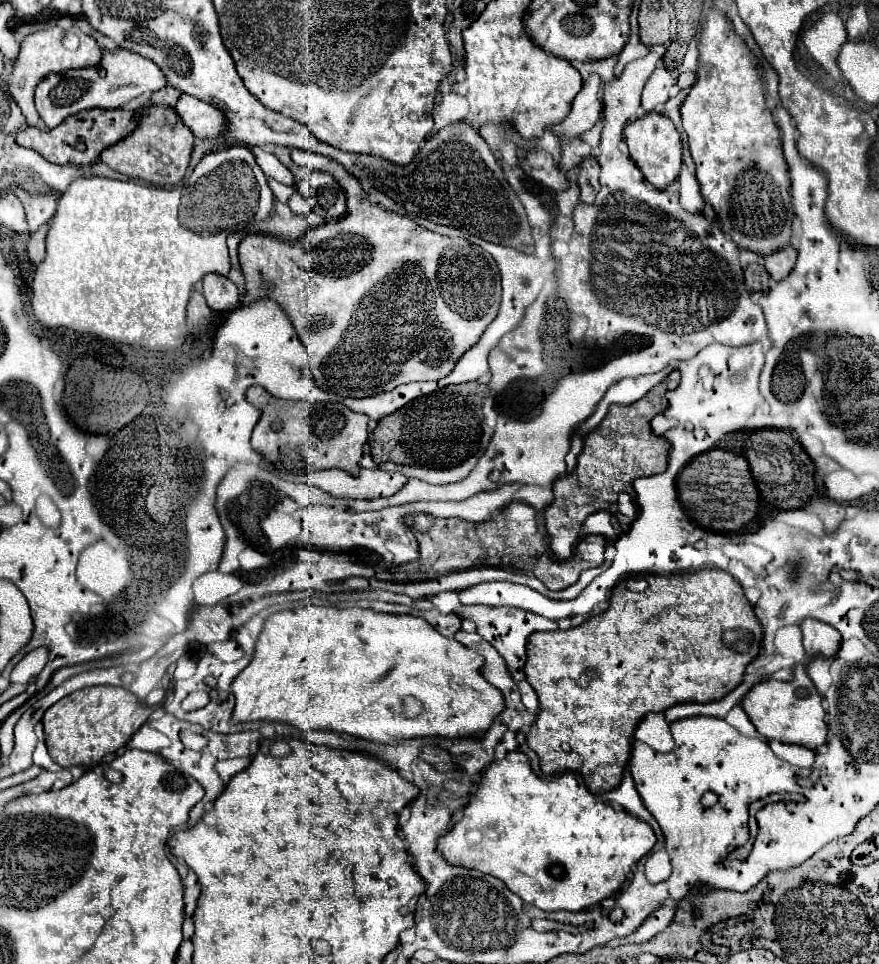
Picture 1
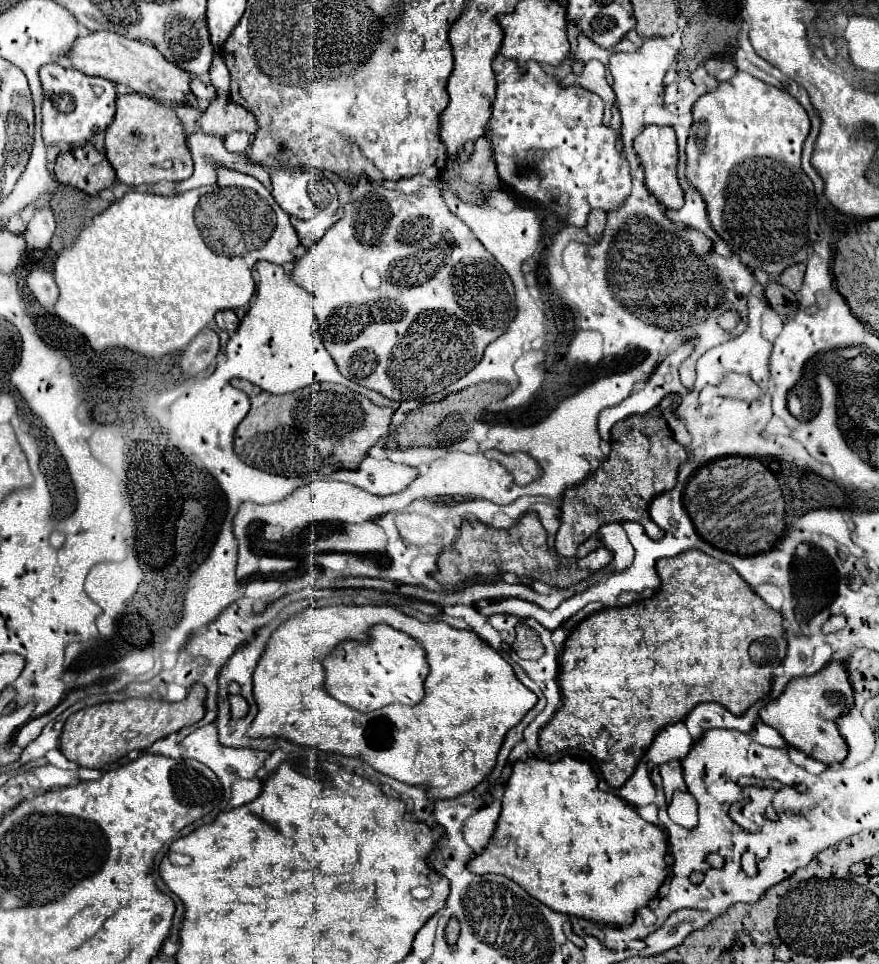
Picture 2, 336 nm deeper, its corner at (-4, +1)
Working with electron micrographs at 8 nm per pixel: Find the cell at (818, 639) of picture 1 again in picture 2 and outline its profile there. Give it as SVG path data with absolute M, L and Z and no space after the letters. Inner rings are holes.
M833 660L811 676L793 678L779 698L769 700L759 710L759 718L775 728L789 746L805 752L815 760L821 760L823 764L833 764L841 762L847 756L847 744L841 738L835 720L837 716L847 712L851 704L853 690L847 682L847 666L843 660Z

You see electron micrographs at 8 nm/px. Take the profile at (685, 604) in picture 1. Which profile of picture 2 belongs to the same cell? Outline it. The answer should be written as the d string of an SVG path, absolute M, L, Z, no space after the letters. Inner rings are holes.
M687 550L673 558L659 560L657 574L661 574L661 586L651 598L629 606L603 608L587 616L587 620L569 634L563 644L557 676L563 704L539 734L543 754L555 754L567 748L581 748L593 754L603 764L605 782L613 788L627 782L655 734L667 724L681 722L697 704L719 702L729 712L743 714L755 700L765 698L773 670L779 666L779 660L785 658L787 650L781 614L767 606L729 564L701 550ZM763 638L775 644L775 652L769 652L765 664L755 664L747 650L753 640ZM603 732L607 732L611 740L601 742L599 736L603 736Z

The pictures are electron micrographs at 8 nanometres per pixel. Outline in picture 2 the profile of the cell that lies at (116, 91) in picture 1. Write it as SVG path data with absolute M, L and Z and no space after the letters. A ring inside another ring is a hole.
M47 64L39 70L41 86L43 86L43 140L47 144L65 142L69 146L81 146L83 142L89 142L97 132L103 132L113 116L115 116L115 98L117 90L111 80L87 76L79 70L65 68L61 64ZM93 86L101 86L103 94L97 98L93 94Z

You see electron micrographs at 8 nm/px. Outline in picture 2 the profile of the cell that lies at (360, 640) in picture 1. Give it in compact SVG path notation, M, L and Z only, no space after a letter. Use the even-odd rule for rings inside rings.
M325 606L305 608L293 614L271 634L265 652L257 662L253 674L253 694L259 712L251 722L247 736L279 736L289 742L315 746L325 752L361 756L377 772L387 774L395 780L407 784L427 784L427 794L433 800L455 798L473 790L481 780L485 780L495 766L495 758L507 730L519 724L521 718L537 704L537 696L517 680L513 668L501 658L501 654L493 650L487 642L483 642L473 630L457 630L445 622L423 624L417 618L403 614L393 606ZM375 624L389 624L409 634L425 648L431 670L425 680L425 698L419 704L391 704L363 714L337 702L333 696L325 692L323 660L343 640L367 642L369 630Z

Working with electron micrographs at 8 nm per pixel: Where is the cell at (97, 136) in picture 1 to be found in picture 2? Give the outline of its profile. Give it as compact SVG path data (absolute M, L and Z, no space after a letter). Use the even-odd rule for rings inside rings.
M91 142L83 144L83 146L75 146L67 152L61 152L57 156L57 162L55 162L55 176L59 182L63 184L69 184L69 186L75 186L87 194L97 194L99 190L103 188L109 188L113 182L115 182L115 170L113 166L109 164L105 152L97 150Z

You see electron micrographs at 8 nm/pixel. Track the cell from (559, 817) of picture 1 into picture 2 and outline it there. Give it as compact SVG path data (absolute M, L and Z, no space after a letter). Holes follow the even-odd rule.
M564 755L557 762L529 758L513 764L513 774L505 784L503 810L491 842L467 862L467 870L507 876L555 912L623 926L631 924L635 912L657 896L667 876L665 854L667 836L659 826L645 822L629 802L623 802L611 792L603 792L589 762Z

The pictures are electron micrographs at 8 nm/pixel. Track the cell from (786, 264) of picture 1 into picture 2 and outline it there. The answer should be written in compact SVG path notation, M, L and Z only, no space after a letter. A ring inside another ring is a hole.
M795 264L791 268L787 268L783 274L779 274L779 284L787 286L791 292L797 292L801 288L803 282L803 274L805 274L805 264Z

